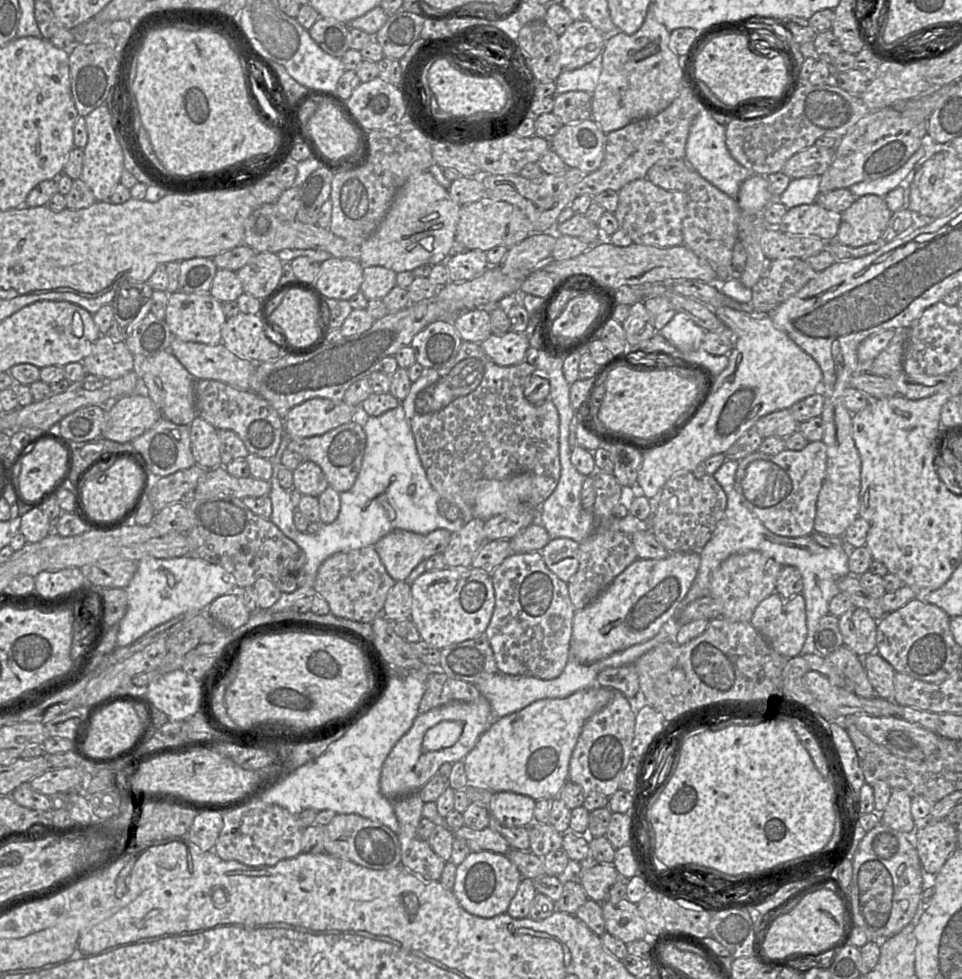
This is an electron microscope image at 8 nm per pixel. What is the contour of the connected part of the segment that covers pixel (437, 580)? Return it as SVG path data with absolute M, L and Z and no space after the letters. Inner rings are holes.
M472 566L425 571L411 584L411 595L410 619L421 640L439 650L484 635L495 606L491 574Z

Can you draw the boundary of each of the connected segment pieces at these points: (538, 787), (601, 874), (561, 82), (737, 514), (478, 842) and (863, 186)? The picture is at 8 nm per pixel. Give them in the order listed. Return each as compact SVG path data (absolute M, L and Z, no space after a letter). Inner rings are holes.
M591 687L566 698L540 699L517 712L496 718L463 759L467 780L482 785L493 793L513 792L527 795L535 801L557 798L562 787L569 781L570 758L585 722L612 700L615 691L618 690Z
M579 862L578 881L589 899L602 903L609 889L620 878L613 863Z
M601 54L581 68L574 70L562 70L555 80L555 94L560 95L568 91L585 91L592 94L598 85L601 71Z
M726 460L722 464L722 466L713 474L713 477L720 484L720 486L722 487L727 496L727 506L723 516L716 525L712 537L698 553L700 557L699 571L687 595L679 604L677 608L677 613L674 616L674 618L676 618L678 614L688 604L695 601L696 599L708 595L712 575L723 561L725 561L727 558L729 558L734 554L746 553L749 551L758 551L768 556L769 558L772 558L781 566L793 566L799 570L803 581L803 590L801 594L804 596L805 599L806 625L807 625L807 636L804 645L801 649L800 655L814 654L815 653L814 634L818 628L818 624L825 615L829 614L829 603L832 600L832 598L835 597L838 593L840 593L840 590L838 588L839 580L842 579L843 577L850 575L850 569L848 567L850 548L848 547L844 547L842 549L825 548L817 544L811 535L797 538L789 538L778 536L769 531L762 524L760 519L741 502L741 497L734 488L735 473L738 467L738 463L739 462L737 460Z
M463 825L452 832L454 838L464 840L472 852L491 851L505 855L511 849L506 839L489 827L474 830Z
M921 146L907 160L907 162L893 174L872 181L862 181L849 187L851 193L856 197L864 195L877 195L885 197L891 190L906 184L907 176L914 166L918 166L919 162L925 157L925 150Z

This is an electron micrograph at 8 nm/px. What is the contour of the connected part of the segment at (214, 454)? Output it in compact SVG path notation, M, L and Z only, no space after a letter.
M198 416L195 417L189 428L191 451L195 463L204 469L214 469L220 466L218 430Z

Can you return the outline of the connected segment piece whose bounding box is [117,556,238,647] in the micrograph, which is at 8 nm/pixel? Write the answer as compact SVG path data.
M195 556L159 559L145 557L128 586L127 609L119 622L117 646L127 646L155 627L191 610L205 611L218 597L237 592L234 576L219 565Z

